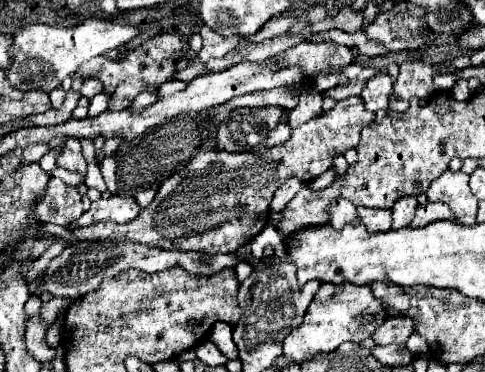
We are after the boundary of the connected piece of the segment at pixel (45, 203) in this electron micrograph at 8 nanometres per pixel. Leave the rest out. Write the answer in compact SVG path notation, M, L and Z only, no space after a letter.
M50 178L42 200L36 204L36 210L32 212L32 218L38 224L50 222L50 224L68 226L68 222L80 218L82 212L84 210L78 188L64 184L60 178Z

